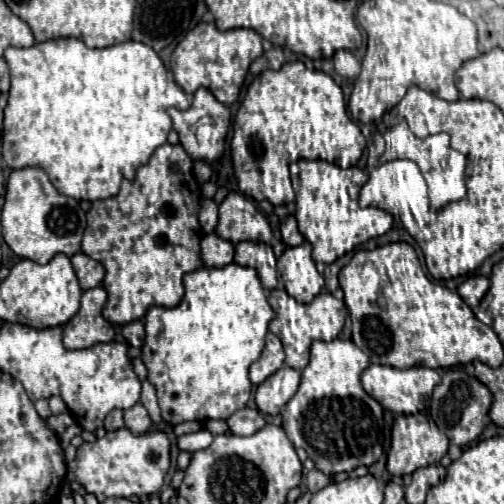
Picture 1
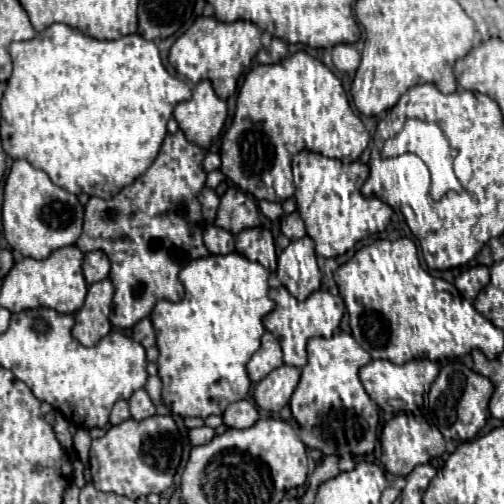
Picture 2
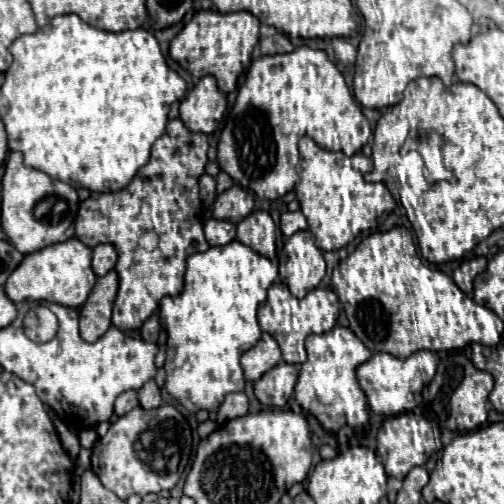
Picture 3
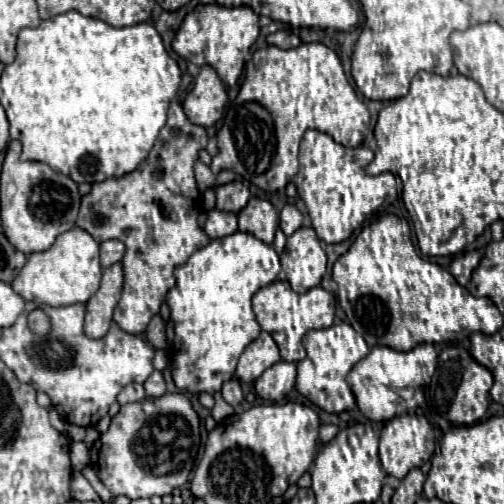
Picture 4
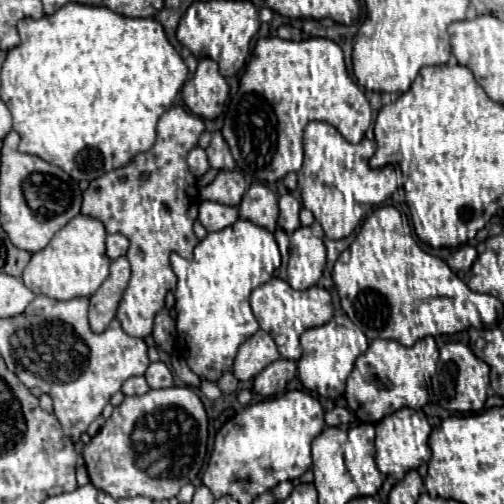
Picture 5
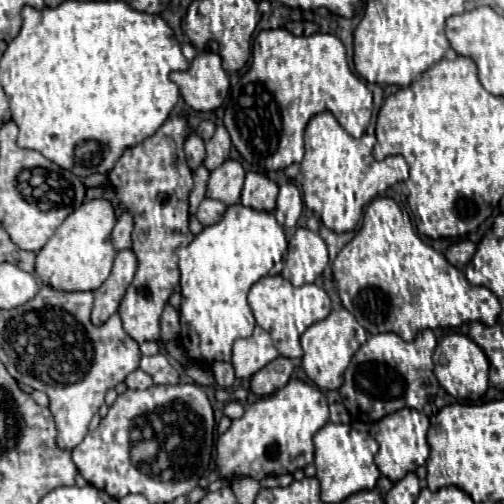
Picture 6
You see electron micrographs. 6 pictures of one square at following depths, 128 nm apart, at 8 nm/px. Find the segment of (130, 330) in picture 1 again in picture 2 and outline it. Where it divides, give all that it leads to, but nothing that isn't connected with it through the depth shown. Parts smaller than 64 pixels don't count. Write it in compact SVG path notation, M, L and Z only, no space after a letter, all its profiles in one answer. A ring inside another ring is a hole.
M144 318L140 320L134 328L132 328L132 338L140 344L144 344L144 348L150 348L156 344L156 336L154 336L154 328L152 328L152 322L150 318Z

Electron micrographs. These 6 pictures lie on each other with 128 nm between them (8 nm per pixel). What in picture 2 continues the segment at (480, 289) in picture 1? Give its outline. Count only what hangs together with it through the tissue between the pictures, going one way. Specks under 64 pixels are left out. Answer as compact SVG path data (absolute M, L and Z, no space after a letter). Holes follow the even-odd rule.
M472 266L466 268L458 278L456 278L456 288L458 292L466 298L466 300L474 300L480 292L480 288L484 288L484 284L488 284L490 280L490 268L488 266Z

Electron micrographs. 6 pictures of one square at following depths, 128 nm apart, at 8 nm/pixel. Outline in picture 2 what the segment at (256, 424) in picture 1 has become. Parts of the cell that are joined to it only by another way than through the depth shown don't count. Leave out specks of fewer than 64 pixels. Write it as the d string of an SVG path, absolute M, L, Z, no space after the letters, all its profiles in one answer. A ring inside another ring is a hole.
M248 400L232 402L222 414L222 422L228 428L250 428L252 424L256 424L256 420L258 420L258 410Z

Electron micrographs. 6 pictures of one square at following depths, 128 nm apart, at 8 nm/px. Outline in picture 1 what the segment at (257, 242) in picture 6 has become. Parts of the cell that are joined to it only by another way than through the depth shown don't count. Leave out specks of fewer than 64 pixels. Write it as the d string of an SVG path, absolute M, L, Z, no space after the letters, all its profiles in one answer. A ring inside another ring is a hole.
M226 264L222 268L198 268L194 272L188 272L184 274L184 288L186 288L186 294L182 298L182 302L176 306L176 308L164 308L164 306L152 306L144 318L144 324L146 324L146 342L142 346L142 360L148 368L148 380L156 386L156 394L158 394L158 404L162 408L162 418L168 422L168 424L180 424L180 422L186 422L186 420L198 420L198 422L204 422L204 420L228 420L236 410L244 408L248 398L250 398L250 388L252 388L252 382L248 378L248 366L260 358L260 352L264 348L264 338L266 338L266 332L268 332L268 324L270 320L276 316L274 310L270 308L268 300L266 300L266 290L262 288L260 284L260 278L258 278L258 272L254 268L248 268L248 266L240 266L240 264Z

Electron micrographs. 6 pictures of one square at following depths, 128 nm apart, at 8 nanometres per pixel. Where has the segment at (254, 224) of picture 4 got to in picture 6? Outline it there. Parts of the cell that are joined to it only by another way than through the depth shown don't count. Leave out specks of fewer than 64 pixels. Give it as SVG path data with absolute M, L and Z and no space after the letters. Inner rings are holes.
M248 172L242 188L242 204L250 208L274 208L278 196L278 184L266 174Z

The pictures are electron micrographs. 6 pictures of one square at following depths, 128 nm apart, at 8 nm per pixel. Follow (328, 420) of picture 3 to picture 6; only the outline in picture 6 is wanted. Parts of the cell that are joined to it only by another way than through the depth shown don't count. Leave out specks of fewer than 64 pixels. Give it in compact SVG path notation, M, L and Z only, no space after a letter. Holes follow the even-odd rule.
M340 308L340 310L332 310L324 320L312 324L302 336L300 336L300 342L302 342L302 350L304 350L304 356L302 356L302 368L306 372L306 376L322 390L336 390L340 388L342 384L342 376L344 376L344 370L348 368L350 364L350 358L354 356L354 352L364 344L364 340L368 338L366 330L358 324L358 320L346 310L346 308Z

